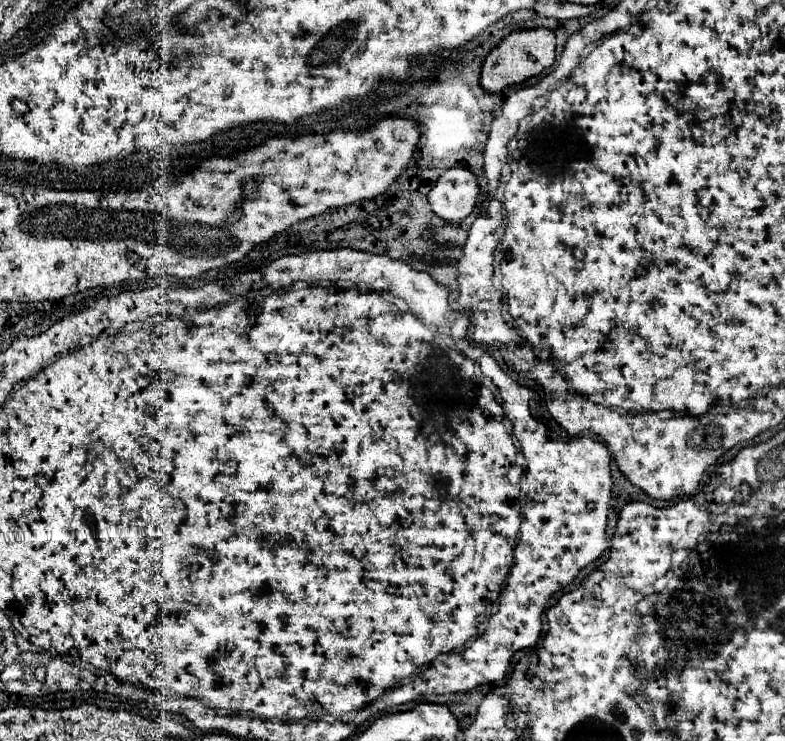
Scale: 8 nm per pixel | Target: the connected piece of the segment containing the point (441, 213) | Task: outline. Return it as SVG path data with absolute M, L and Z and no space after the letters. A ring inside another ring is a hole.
M454 167L434 183L428 193L428 201L440 219L456 223L472 213L478 193L480 187L476 177L464 167Z

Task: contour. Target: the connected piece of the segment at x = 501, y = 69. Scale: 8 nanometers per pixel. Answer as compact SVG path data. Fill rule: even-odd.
M526 29L526 31L518 31L518 33L510 33L498 47L494 47L490 51L490 55L484 59L482 65L482 77L480 77L480 85L484 91L488 93L500 93L512 85L524 83L528 77L532 75L540 75L544 69L548 69L554 63L556 57L556 37L550 29ZM528 53L532 53L534 57L538 57L536 61L528 59Z

